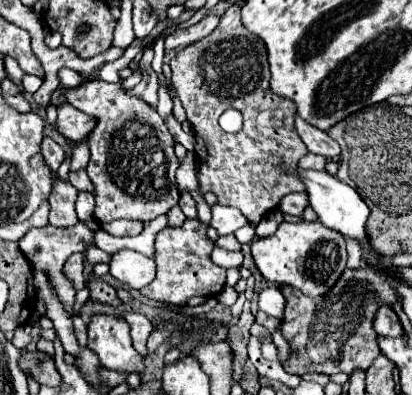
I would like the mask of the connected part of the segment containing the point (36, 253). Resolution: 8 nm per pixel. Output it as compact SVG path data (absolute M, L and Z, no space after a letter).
M78 222L76 226L72 228L56 228L52 224L48 226L40 226L40 228L30 228L28 234L24 234L24 238L18 242L22 254L28 258L28 262L32 264L34 270L42 270L56 294L56 298L60 300L60 304L64 306L64 312L74 318L74 298L76 298L76 288L74 288L74 282L64 274L64 262L68 260L70 254L74 252L84 253L84 248L88 244L92 244L92 236L94 232L84 226L82 222Z

